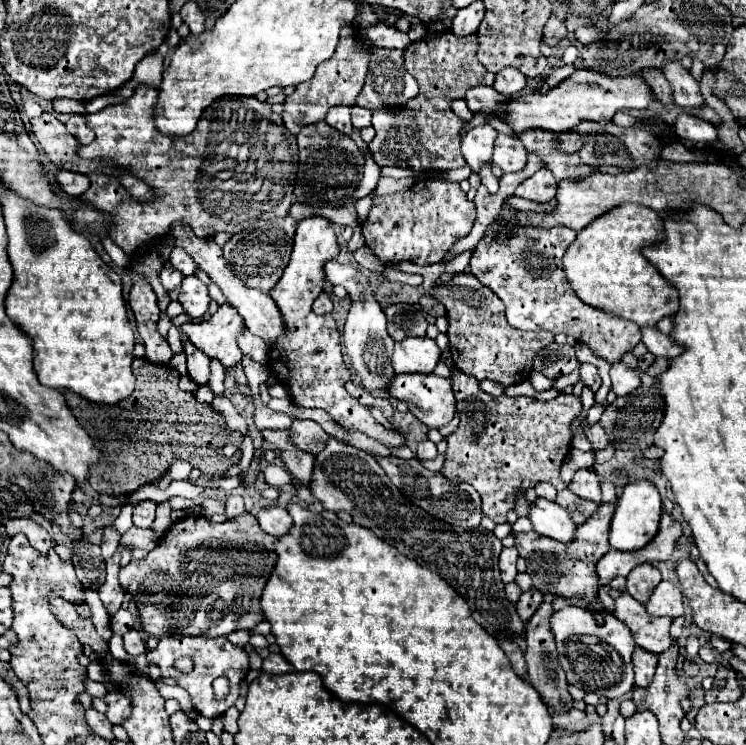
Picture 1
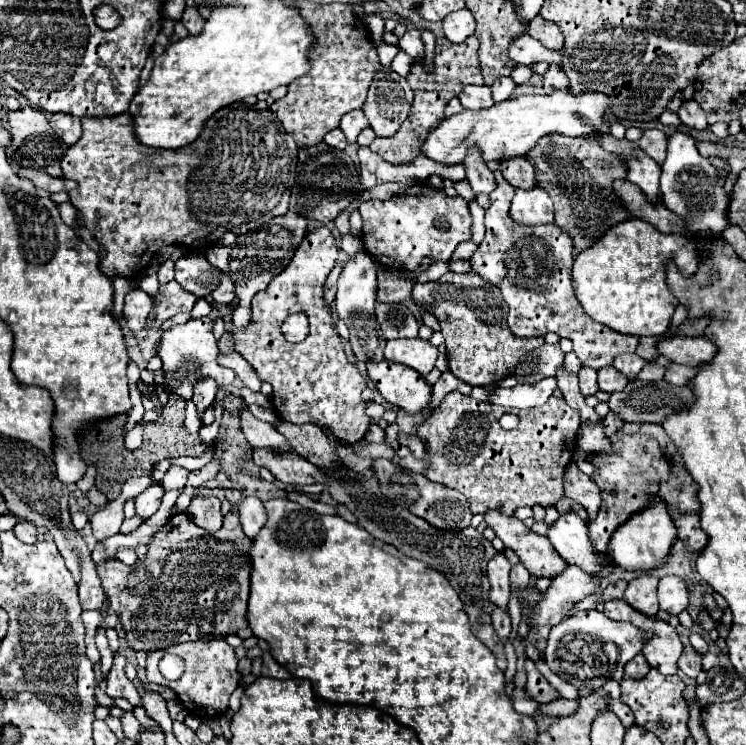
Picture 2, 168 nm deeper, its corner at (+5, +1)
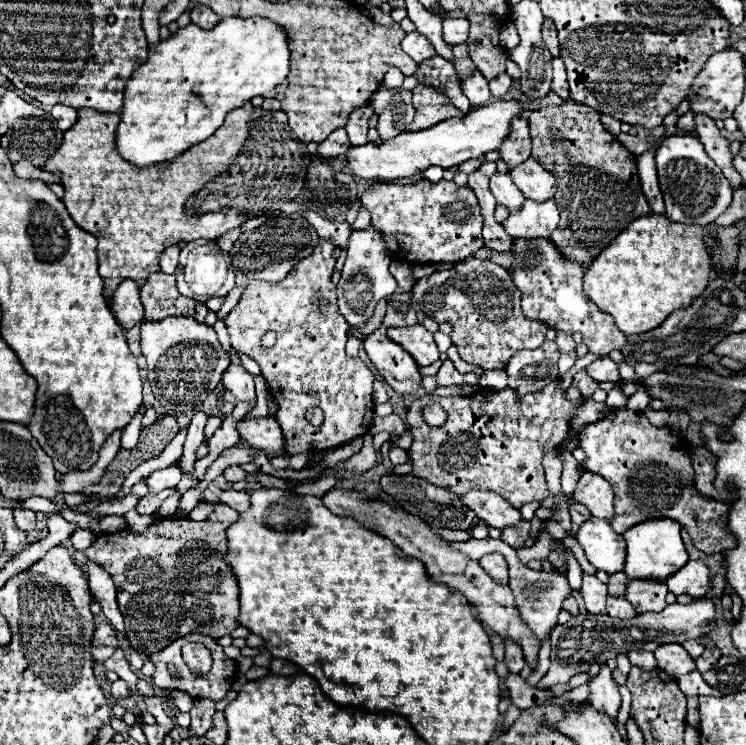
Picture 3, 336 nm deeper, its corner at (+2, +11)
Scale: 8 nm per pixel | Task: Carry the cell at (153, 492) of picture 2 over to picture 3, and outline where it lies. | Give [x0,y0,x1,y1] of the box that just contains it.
[146,466,182,492]

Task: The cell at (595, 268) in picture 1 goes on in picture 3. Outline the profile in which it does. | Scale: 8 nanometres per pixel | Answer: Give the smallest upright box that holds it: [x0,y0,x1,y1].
[584,214,710,334]

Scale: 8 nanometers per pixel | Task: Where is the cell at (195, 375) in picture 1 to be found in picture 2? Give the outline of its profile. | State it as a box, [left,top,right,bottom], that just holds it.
[193,378,217,416]

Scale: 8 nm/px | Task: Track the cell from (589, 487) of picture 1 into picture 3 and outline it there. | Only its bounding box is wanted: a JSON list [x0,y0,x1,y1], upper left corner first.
[572,472,614,520]

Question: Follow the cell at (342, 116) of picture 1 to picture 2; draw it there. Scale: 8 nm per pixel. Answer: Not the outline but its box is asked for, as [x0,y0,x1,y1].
[323,128,345,150]

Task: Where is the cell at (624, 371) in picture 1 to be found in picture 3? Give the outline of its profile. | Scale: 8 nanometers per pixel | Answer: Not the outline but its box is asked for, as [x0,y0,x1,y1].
[586,358,620,384]

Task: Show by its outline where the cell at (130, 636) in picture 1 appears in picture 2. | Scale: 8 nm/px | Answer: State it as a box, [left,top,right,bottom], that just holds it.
[107,652,143,708]

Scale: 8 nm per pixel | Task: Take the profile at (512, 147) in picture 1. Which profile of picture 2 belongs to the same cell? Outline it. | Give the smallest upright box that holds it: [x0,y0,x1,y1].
[499,156,537,188]

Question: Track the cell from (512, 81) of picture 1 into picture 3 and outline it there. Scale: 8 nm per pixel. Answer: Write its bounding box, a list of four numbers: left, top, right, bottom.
[490,74,512,98]

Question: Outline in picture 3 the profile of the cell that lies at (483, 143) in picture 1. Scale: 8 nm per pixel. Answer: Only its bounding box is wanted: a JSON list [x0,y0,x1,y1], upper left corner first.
[490,174,524,214]

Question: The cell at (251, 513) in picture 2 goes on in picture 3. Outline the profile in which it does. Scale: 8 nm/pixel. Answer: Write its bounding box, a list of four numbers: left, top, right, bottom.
[218,490,248,512]

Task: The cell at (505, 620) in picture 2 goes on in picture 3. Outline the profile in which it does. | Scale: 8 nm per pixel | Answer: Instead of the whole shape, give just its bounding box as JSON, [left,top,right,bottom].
[506,642,524,672]

